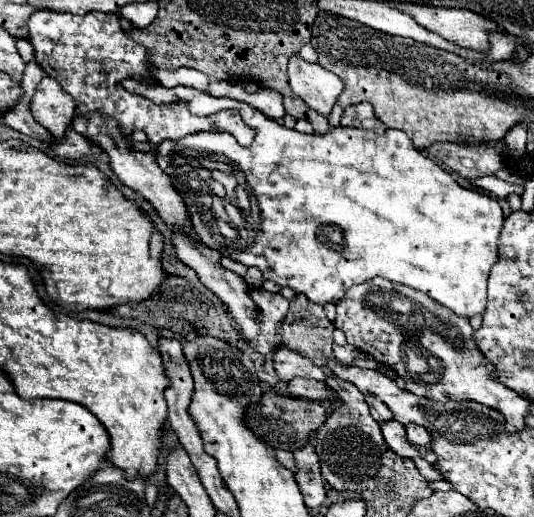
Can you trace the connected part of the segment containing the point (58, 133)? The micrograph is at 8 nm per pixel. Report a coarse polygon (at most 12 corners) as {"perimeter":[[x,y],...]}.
{"perimeter":[[44,77],[32,97],[34,119],[62,137],[74,117],[74,99]]}

